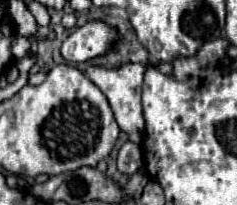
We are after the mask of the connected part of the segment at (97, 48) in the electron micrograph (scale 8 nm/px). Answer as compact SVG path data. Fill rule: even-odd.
M91 20L81 28L75 28L61 46L61 56L71 62L87 62L99 54L105 54L117 40L117 32L105 22Z

